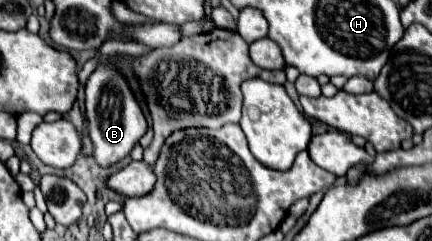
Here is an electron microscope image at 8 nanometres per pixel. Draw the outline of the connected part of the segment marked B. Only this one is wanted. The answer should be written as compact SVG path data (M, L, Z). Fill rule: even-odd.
M98 67L90 75L86 83L86 111L90 139L94 143L94 159L100 167L110 167L130 155L130 151L138 145L140 137L148 129L146 117L132 97L126 79L112 67Z

